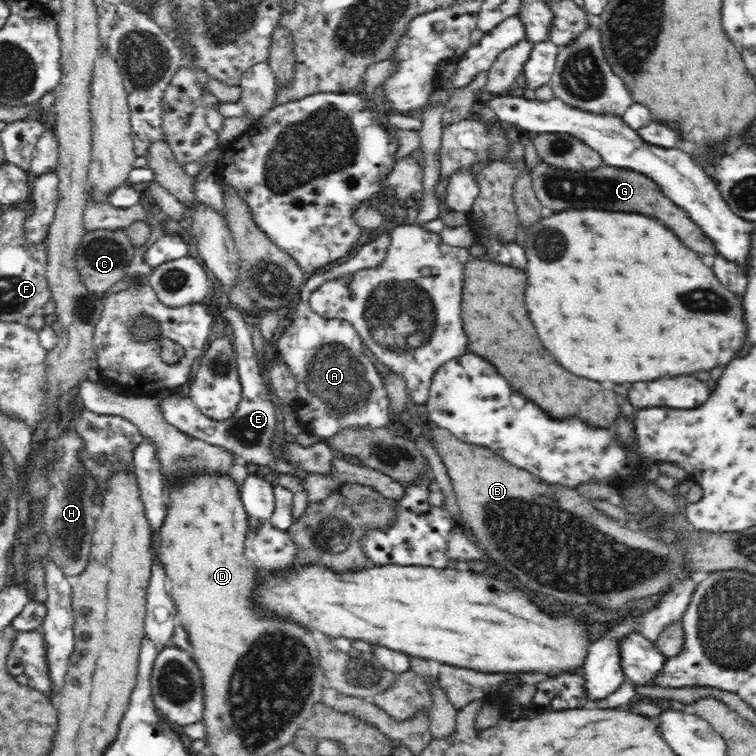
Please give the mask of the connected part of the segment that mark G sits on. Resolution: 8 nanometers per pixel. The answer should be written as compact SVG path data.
M540 161L531 176L533 189L540 199L541 205L556 213L562 210L612 210L612 212L638 212L658 219L694 252L704 257L717 254L712 239L693 221L682 207L666 197L654 180L632 169L604 165L589 171L572 172Z

